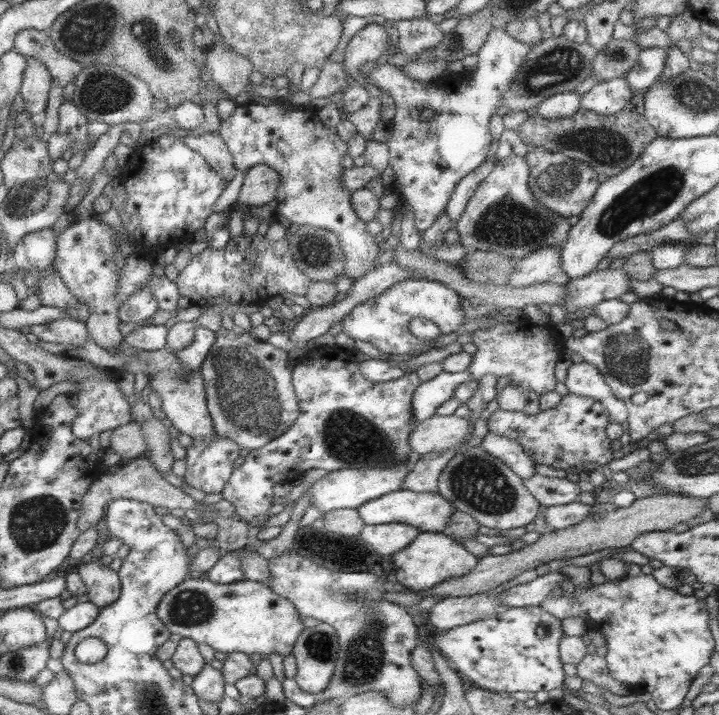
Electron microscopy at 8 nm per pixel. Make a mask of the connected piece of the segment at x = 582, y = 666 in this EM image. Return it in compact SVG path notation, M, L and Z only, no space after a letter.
M585 653L585 656L575 665L577 675L583 680L590 680L595 686L612 695L629 695L631 690L629 685L616 681L606 667L605 659L594 653Z

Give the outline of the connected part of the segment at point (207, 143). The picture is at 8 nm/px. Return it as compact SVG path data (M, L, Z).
M207 131L199 135L181 134L181 140L198 152L215 172L229 182L237 172L233 168L232 156L218 133Z

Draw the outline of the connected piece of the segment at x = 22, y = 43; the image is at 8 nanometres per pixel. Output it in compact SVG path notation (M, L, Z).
M21 30L16 34L15 49L23 57L40 60L48 70L53 84L65 86L72 82L83 65L61 54L52 43L47 31Z

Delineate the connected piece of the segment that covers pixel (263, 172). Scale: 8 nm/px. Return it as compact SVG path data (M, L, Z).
M267 165L250 166L244 172L244 179L238 192L237 206L244 209L269 202L274 197L279 181L279 174Z

